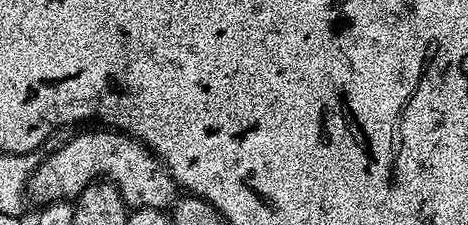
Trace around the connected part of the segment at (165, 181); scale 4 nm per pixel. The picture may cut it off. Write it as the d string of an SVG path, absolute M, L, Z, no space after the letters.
M97 129L87 131L57 147L46 159L38 162L37 170L29 176L27 195L38 205L46 205L61 200L73 201L87 189L87 185L98 181L114 183L123 197L126 208L156 207L165 209L178 198L177 182L169 172L157 162L152 151L142 147L136 139L123 131Z

